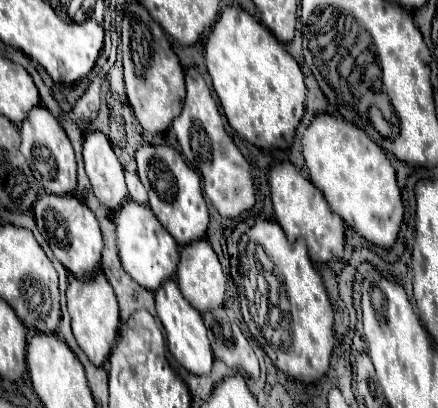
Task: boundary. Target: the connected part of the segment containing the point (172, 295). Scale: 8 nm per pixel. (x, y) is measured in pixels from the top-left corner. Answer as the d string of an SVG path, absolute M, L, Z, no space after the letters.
M168 278L162 282L162 286L154 292L156 294L156 310L158 318L164 324L166 330L166 340L172 356L192 374L208 374L214 362L214 354L206 336L206 326L202 322L202 316L198 310L194 310L188 300L184 300L178 284L174 278Z

